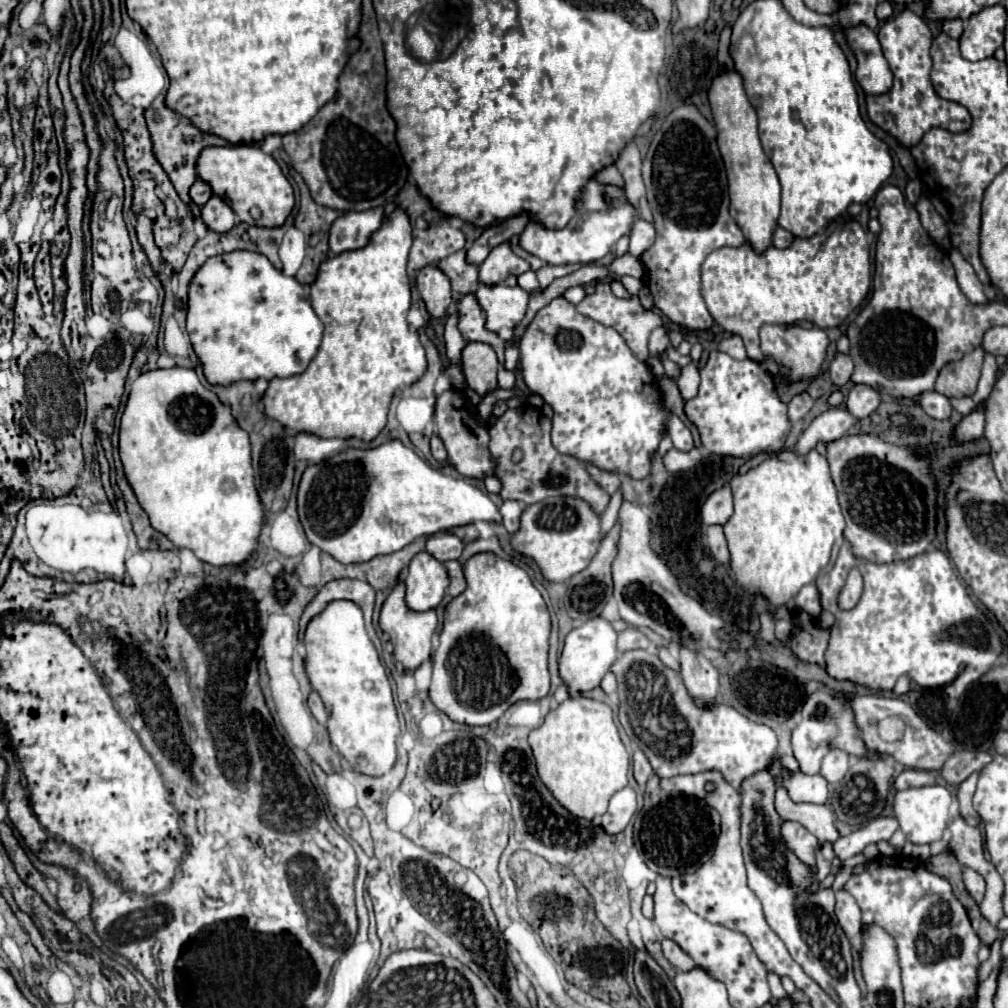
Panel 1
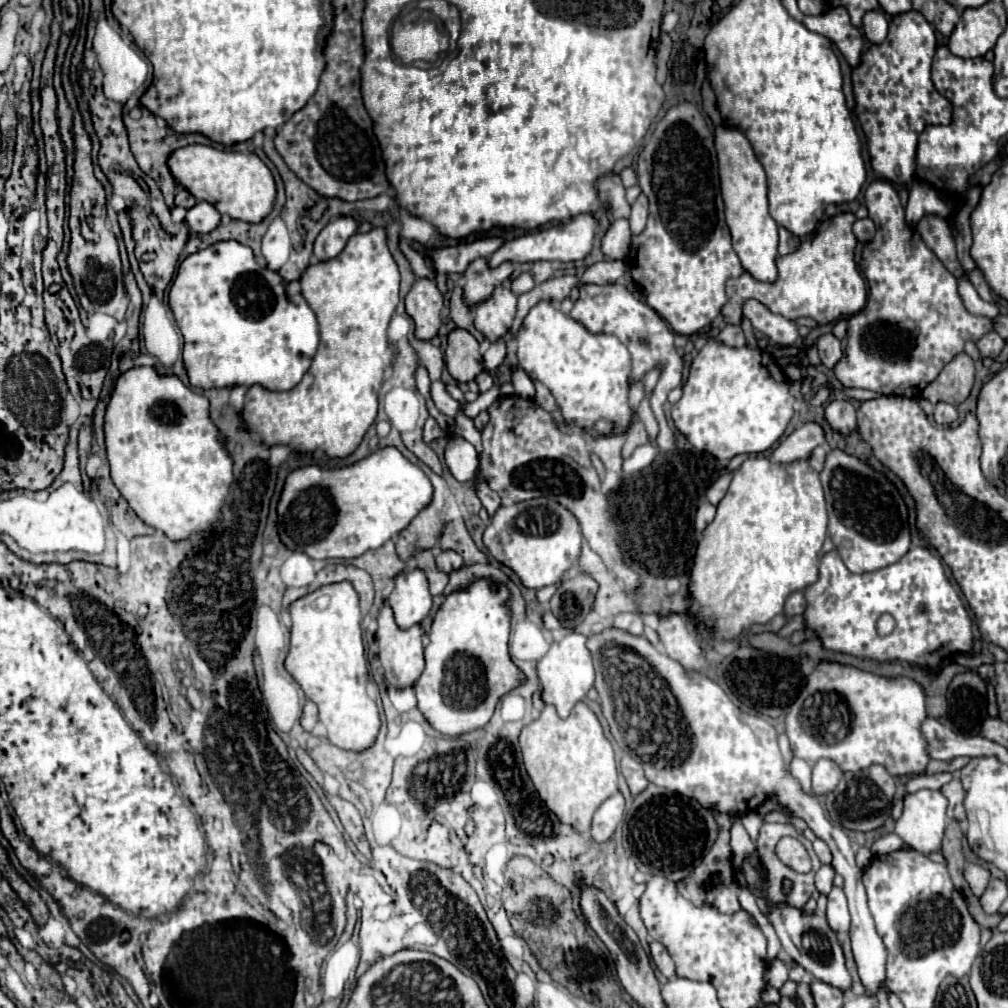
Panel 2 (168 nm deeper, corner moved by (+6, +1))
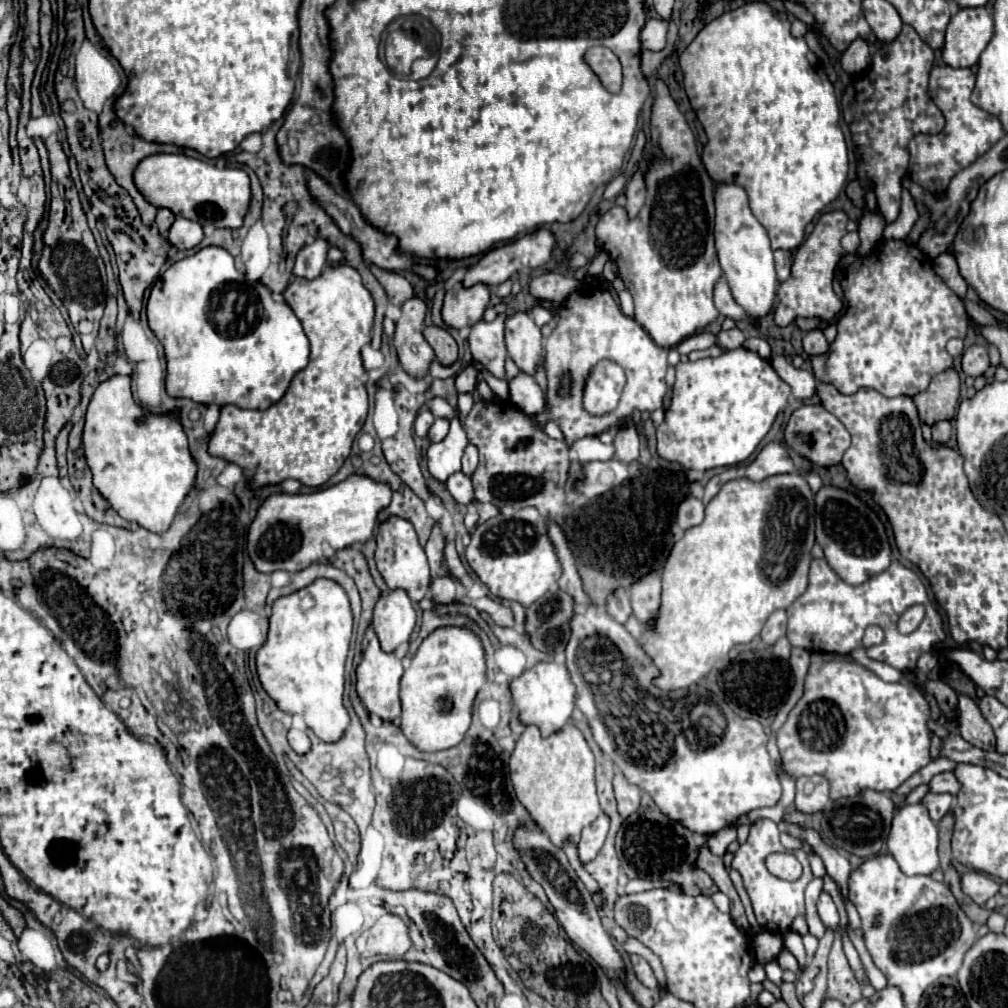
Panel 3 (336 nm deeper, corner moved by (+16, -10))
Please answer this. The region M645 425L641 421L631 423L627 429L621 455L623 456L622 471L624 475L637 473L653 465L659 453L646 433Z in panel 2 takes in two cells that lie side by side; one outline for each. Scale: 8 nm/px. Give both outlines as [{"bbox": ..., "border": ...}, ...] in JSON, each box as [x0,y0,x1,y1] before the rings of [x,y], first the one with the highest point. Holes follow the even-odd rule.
[{"bbox":[621,421,651,459],"border":[[[636,421],[636,423],[631,423],[631,425],[629,425],[627,438],[621,450],[623,459],[629,458],[636,447],[651,442],[644,426],[645,425],[641,421]]]},{"bbox":[622,442,659,475],"border":[[[649,442],[634,449],[629,458],[623,459],[622,471],[624,475],[637,473],[653,465],[653,461],[659,453],[655,444]]]}]

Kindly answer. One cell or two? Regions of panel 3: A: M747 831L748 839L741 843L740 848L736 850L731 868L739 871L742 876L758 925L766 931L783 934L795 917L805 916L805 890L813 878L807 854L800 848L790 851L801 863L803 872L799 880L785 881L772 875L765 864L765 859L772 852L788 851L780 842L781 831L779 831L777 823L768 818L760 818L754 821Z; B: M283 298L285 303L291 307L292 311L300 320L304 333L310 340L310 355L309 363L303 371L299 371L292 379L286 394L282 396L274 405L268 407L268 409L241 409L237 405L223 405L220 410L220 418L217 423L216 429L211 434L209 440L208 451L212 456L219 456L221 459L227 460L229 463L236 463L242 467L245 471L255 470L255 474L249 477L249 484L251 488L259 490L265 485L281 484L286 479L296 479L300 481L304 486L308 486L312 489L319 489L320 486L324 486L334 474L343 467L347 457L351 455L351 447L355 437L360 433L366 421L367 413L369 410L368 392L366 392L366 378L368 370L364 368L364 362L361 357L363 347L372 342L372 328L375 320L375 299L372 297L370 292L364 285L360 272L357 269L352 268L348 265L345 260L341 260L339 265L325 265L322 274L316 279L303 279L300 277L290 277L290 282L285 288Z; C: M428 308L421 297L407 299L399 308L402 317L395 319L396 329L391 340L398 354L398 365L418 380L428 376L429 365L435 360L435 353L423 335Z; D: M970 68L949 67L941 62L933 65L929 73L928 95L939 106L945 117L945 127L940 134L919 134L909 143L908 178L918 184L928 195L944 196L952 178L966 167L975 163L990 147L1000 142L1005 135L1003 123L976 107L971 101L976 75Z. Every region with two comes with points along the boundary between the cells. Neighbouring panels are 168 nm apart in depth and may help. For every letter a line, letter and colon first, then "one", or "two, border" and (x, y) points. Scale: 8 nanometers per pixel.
A: one
B: one
C: one
D: one

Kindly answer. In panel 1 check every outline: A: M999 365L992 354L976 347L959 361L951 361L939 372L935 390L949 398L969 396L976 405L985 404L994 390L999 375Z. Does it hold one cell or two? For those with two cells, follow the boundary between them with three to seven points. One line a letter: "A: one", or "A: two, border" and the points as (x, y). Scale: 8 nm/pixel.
A: two, border (987, 354), (983, 358), (980, 376), (972, 397)

